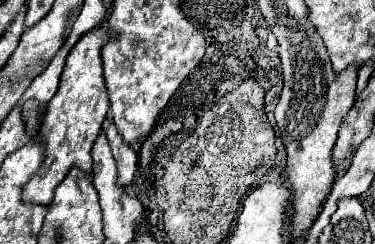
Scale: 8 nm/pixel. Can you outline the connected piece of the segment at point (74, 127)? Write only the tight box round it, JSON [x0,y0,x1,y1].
[22,22,110,206]

